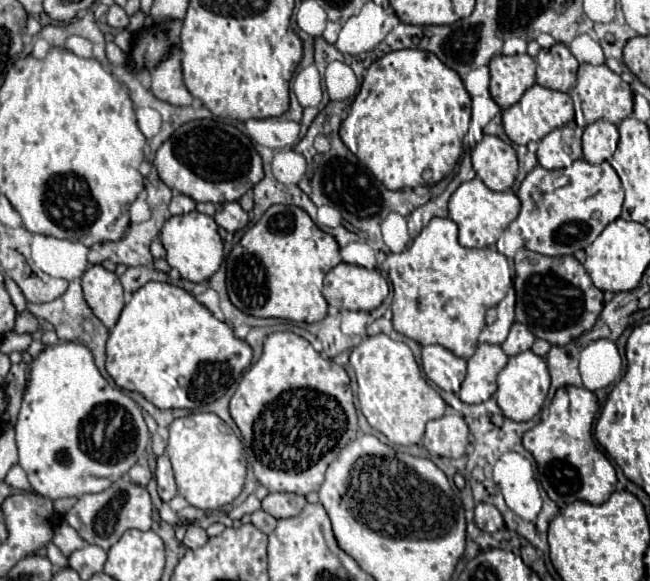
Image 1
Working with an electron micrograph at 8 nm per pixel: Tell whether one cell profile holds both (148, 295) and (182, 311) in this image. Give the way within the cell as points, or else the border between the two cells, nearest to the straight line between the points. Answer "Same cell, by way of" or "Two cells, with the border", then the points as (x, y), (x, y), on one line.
Same cell, by way of (174, 308)

